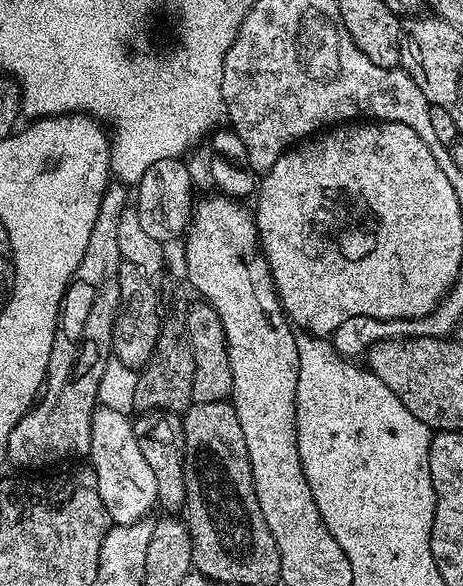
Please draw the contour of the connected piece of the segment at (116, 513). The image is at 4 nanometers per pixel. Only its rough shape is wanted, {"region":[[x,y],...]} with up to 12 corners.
{"region":[[92,413],[90,465],[113,525],[157,507],[132,420]]}

